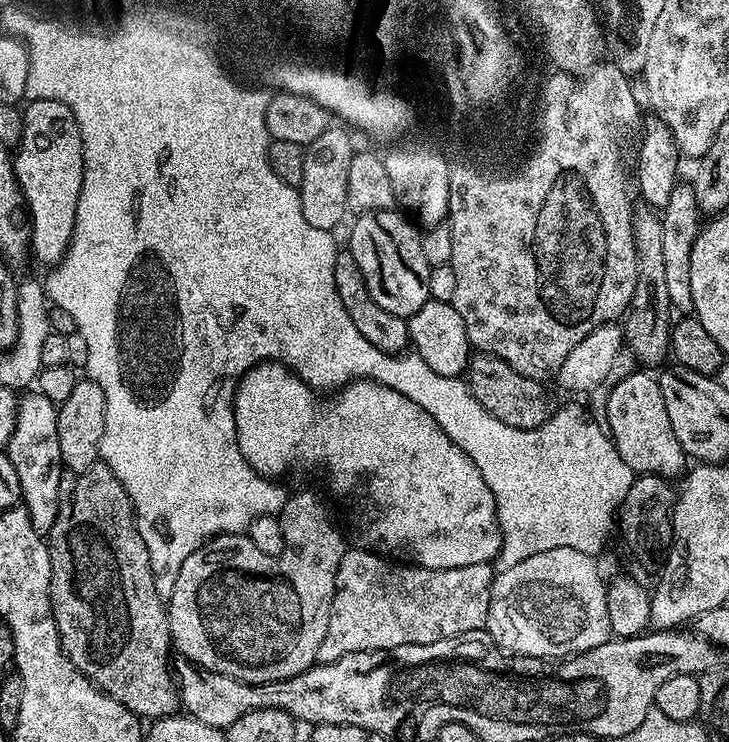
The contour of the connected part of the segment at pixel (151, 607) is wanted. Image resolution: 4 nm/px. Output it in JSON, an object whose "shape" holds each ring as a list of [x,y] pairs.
{"shape":[[[97,463],[95,468],[79,473],[75,477],[72,489],[67,489],[63,497],[58,518],[54,526],[46,534],[48,553],[50,554],[50,594],[54,605],[54,615],[56,618],[56,629],[60,635],[60,645],[62,650],[74,662],[74,666],[85,676],[91,684],[101,688],[114,702],[122,702],[126,710],[130,710],[135,716],[147,718],[149,721],[160,720],[163,716],[174,716],[181,711],[180,689],[176,686],[173,665],[168,664],[168,655],[173,655],[174,645],[170,626],[168,625],[168,610],[165,601],[154,590],[154,578],[152,577],[152,567],[150,566],[150,554],[146,550],[146,542],[142,542],[142,534],[136,529],[136,517],[132,510],[132,499],[128,497],[127,490],[122,486],[122,482],[112,473],[107,464]]]}

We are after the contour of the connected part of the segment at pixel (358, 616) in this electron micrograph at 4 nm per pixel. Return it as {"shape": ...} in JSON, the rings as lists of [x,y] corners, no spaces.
{"shape":[[[363,547],[345,551],[342,562],[338,566],[338,578],[336,579],[336,593],[332,603],[330,614],[330,626],[326,626],[326,638],[322,646],[318,646],[317,661],[322,664],[338,662],[348,652],[388,652],[398,646],[410,646],[411,644],[425,644],[426,642],[442,642],[446,638],[461,636],[467,632],[481,631],[488,623],[488,611],[490,610],[490,598],[492,597],[492,582],[494,579],[494,568],[491,563],[475,564],[474,566],[454,566],[453,568],[418,568],[407,562],[393,562],[383,555]]]}

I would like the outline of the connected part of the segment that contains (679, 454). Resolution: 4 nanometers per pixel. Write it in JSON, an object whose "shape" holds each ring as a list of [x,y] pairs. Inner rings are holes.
{"shape":[[[633,370],[621,375],[621,380],[609,390],[608,401],[604,404],[604,412],[608,415],[607,431],[616,444],[618,454],[622,454],[622,462],[626,462],[633,473],[679,477],[685,471],[686,457],[678,438],[674,438],[674,429],[666,414],[666,402],[662,402],[659,379],[648,373],[651,371],[640,371],[644,372]]]}

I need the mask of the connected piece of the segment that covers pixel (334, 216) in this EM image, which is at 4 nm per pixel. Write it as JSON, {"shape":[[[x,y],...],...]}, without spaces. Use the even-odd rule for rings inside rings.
{"shape":[[[330,126],[314,142],[304,148],[304,157],[306,158],[306,167],[302,174],[302,182],[298,189],[300,201],[302,202],[302,214],[310,226],[318,226],[318,230],[332,232],[344,220],[344,215],[349,215],[348,195],[346,194],[346,178],[350,175],[350,158],[354,151],[352,140],[348,137],[349,129],[344,126]]]}

